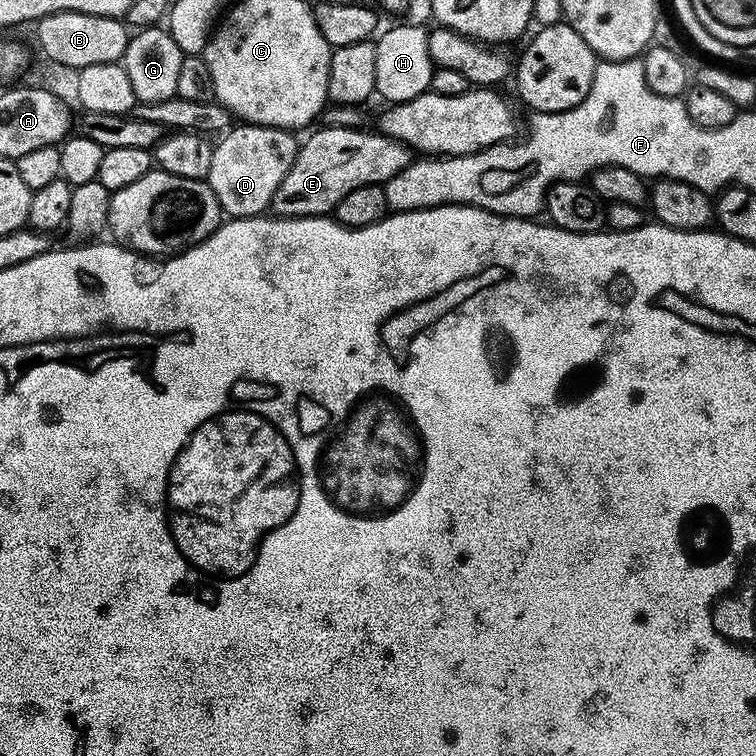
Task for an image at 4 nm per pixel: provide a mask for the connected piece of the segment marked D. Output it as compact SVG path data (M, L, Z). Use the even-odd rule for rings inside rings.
M245 123L244 128L233 127L215 141L210 170L206 179L214 198L218 198L220 211L225 217L259 216L267 213L272 199L282 186L282 178L294 166L298 140L287 128L267 128L261 124Z

